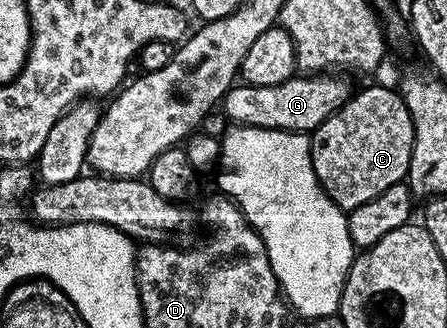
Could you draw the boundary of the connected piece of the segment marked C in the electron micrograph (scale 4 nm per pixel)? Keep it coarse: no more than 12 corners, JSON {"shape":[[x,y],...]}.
{"shape":[[370,86],[312,132],[312,168],[344,212],[409,175],[414,125]]}

